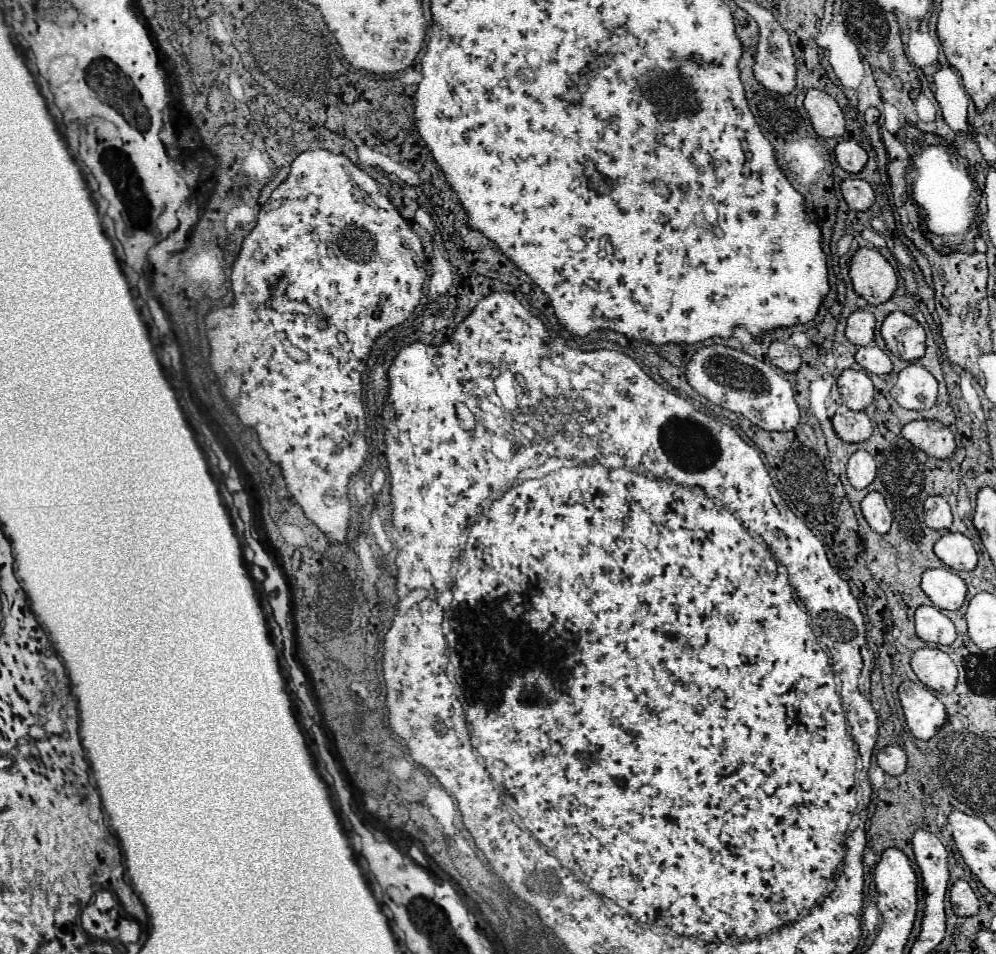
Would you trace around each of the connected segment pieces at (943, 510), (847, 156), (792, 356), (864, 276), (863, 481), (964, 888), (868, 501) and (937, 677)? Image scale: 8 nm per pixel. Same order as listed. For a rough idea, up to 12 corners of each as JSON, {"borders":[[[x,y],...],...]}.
{"borders":[[[943,496],[925,500],[925,524],[949,530],[951,508]],[[841,140],[835,148],[839,166],[859,174],[869,158],[855,140]],[[773,342],[769,360],[785,374],[801,368],[801,356],[795,346]],[[859,248],[851,280],[877,306],[893,298],[897,276],[875,248]],[[857,450],[849,458],[847,478],[857,490],[875,480],[875,460]],[[965,880],[951,886],[957,916],[979,912],[979,900]],[[879,492],[861,502],[863,518],[879,534],[889,532],[891,512]],[[939,648],[911,658],[917,678],[935,692],[953,692],[957,668]]]}

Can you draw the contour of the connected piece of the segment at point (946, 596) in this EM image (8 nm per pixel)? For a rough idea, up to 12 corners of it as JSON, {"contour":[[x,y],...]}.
{"contour":[[951,568],[927,570],[921,588],[941,610],[959,610],[967,584]]}

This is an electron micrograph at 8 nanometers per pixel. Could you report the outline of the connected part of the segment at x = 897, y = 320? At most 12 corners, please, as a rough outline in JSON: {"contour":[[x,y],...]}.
{"contour":[[903,312],[881,326],[887,348],[907,362],[925,354],[923,326]]}

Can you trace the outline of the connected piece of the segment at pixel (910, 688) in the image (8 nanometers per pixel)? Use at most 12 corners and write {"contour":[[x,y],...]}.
{"contour":[[899,686],[907,726],[933,738],[947,720],[945,704],[925,686]]}

